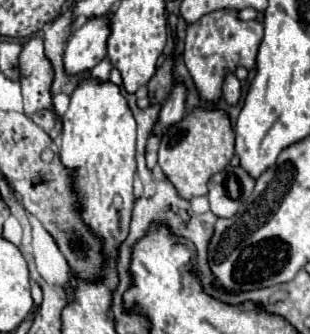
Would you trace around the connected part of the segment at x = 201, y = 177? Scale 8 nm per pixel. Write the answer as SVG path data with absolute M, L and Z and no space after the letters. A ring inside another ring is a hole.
M197 108L179 124L171 126L159 144L159 166L175 186L177 194L185 200L205 196L207 180L221 172L235 154L235 136L229 118L221 110Z

